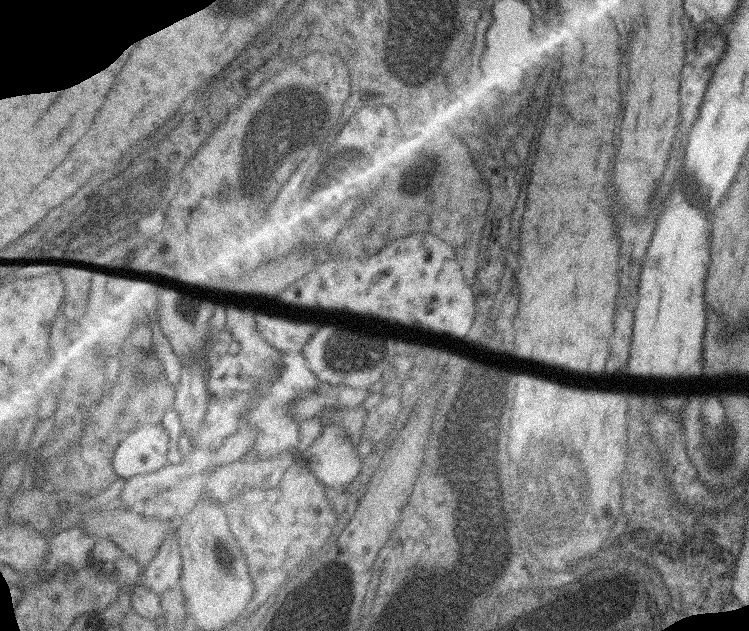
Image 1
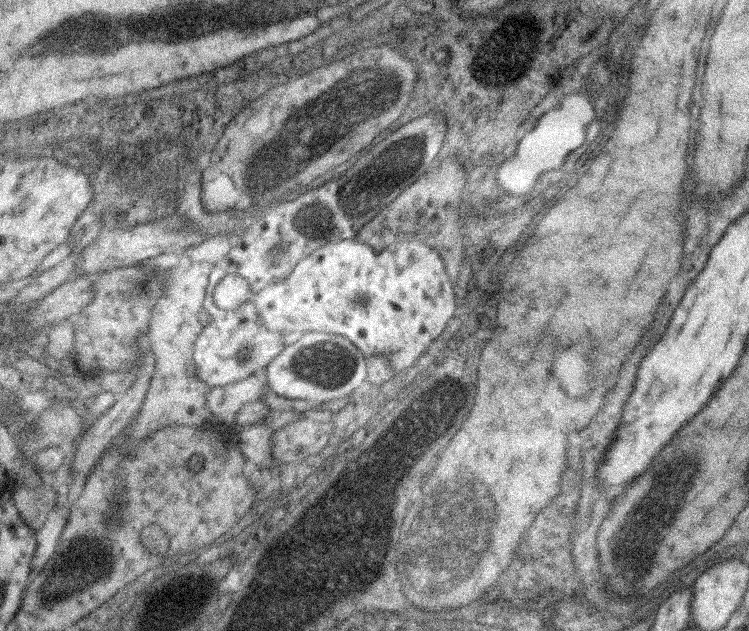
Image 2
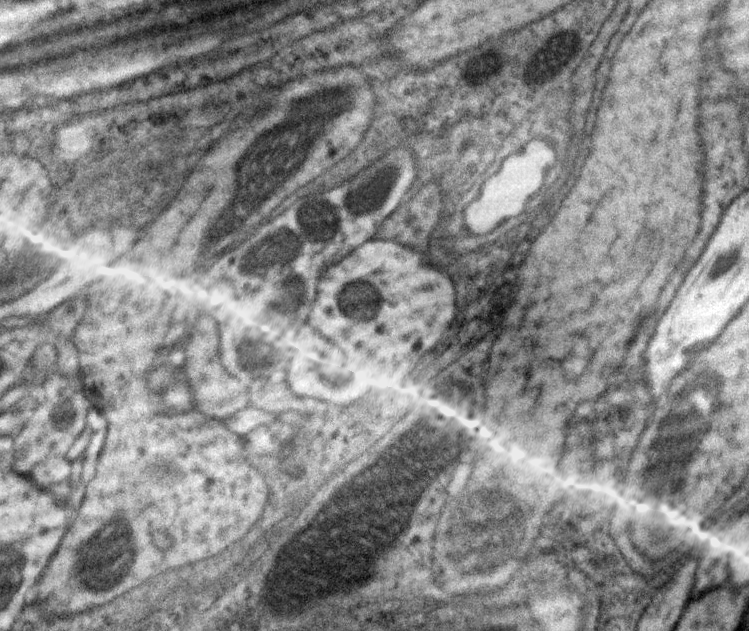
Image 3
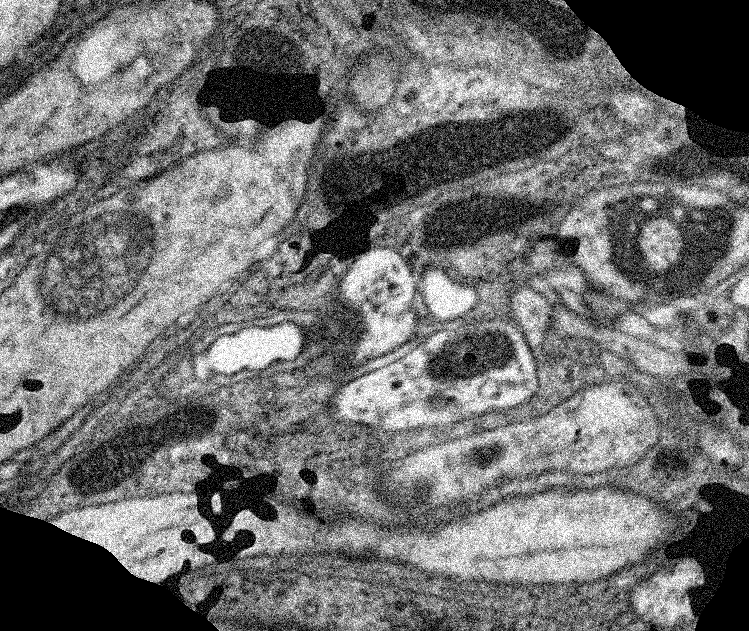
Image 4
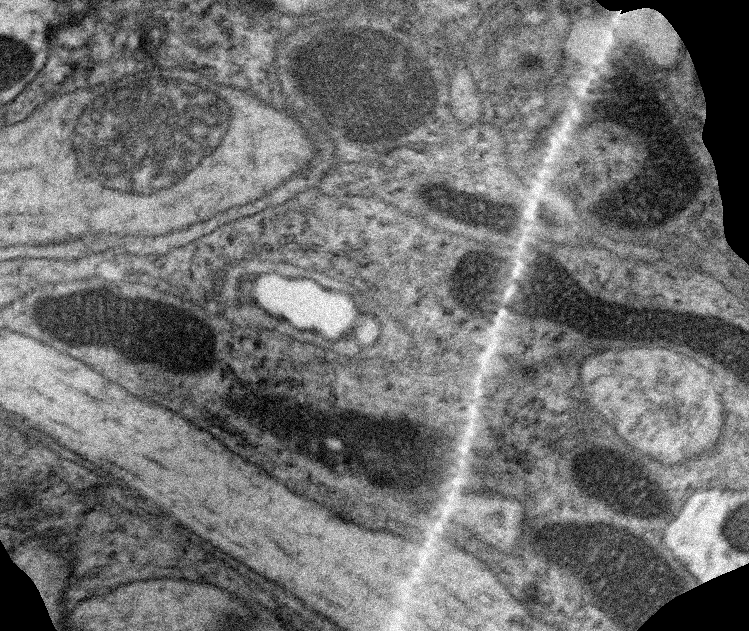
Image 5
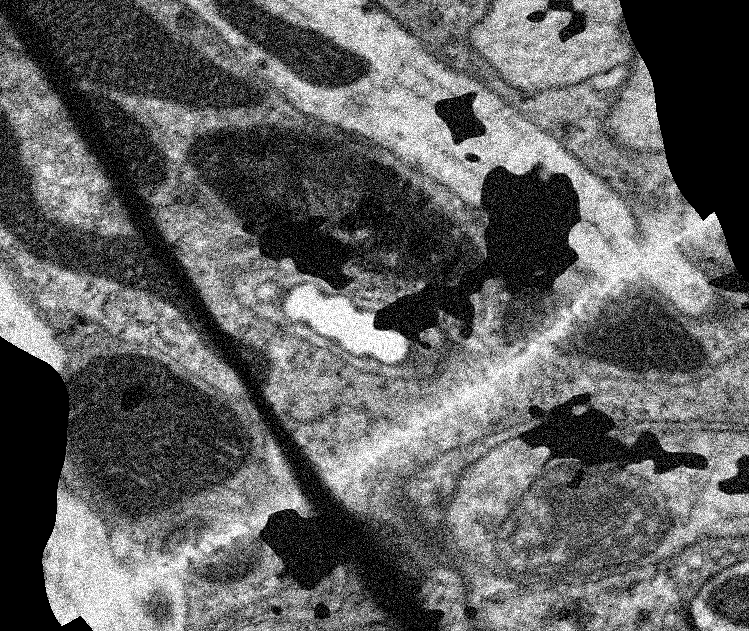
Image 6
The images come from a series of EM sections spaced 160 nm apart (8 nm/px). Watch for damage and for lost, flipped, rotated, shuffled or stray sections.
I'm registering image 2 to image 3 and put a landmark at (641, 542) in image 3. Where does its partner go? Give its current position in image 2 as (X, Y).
(618, 550)

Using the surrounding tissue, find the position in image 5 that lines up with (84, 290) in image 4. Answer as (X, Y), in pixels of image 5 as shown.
(141, 138)

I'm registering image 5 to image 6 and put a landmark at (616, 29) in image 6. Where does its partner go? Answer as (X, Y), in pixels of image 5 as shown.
(128, 630)

